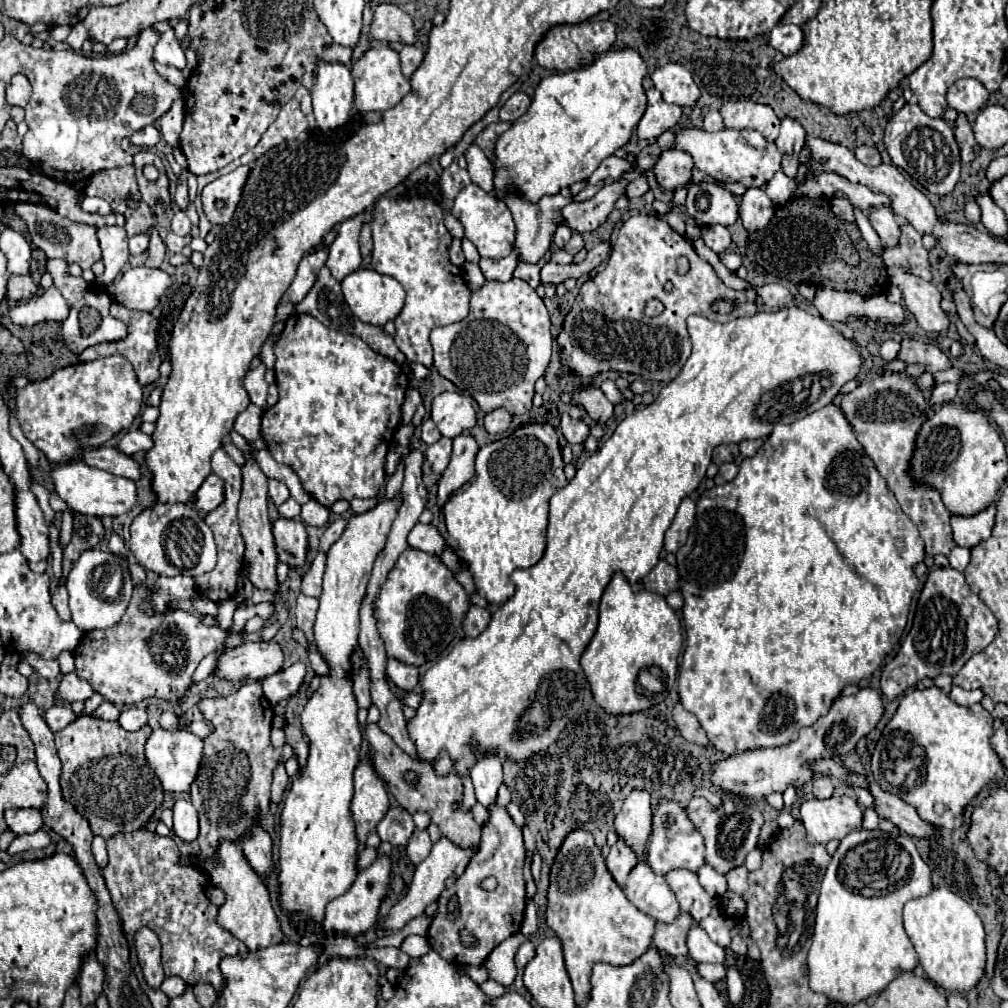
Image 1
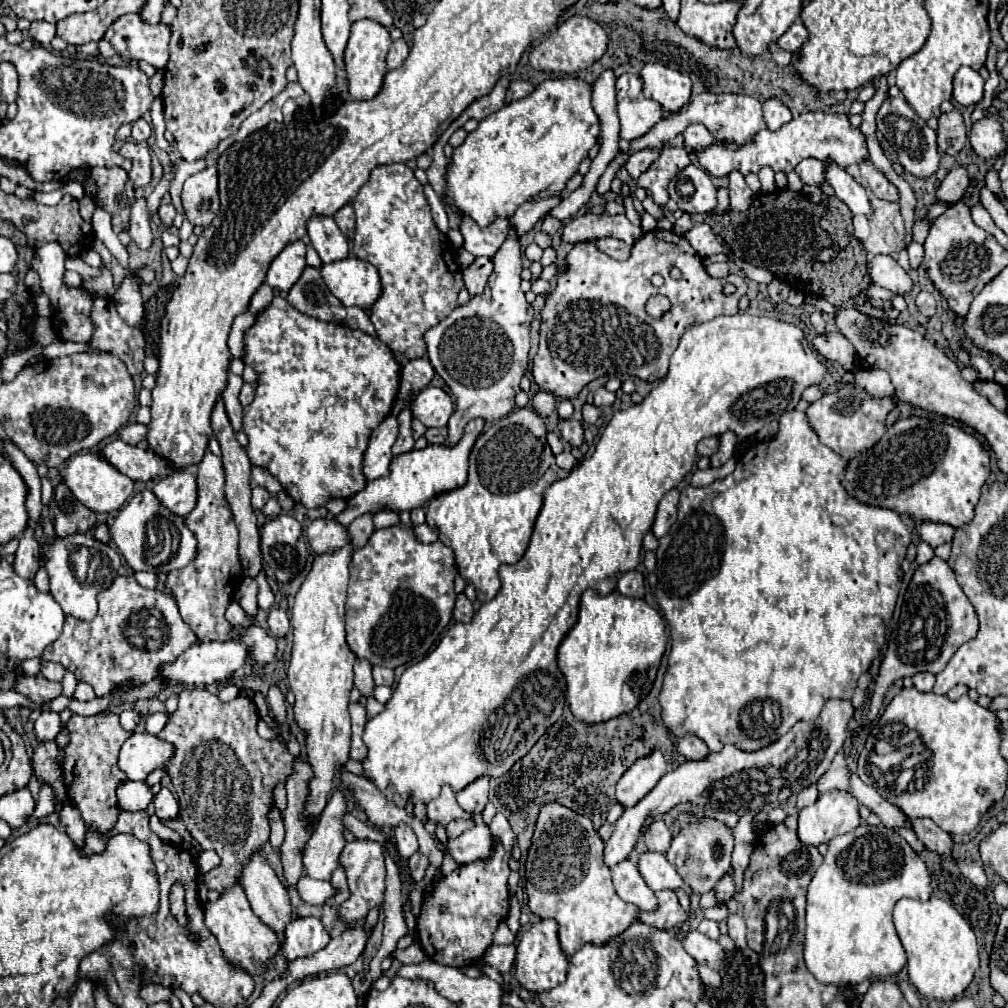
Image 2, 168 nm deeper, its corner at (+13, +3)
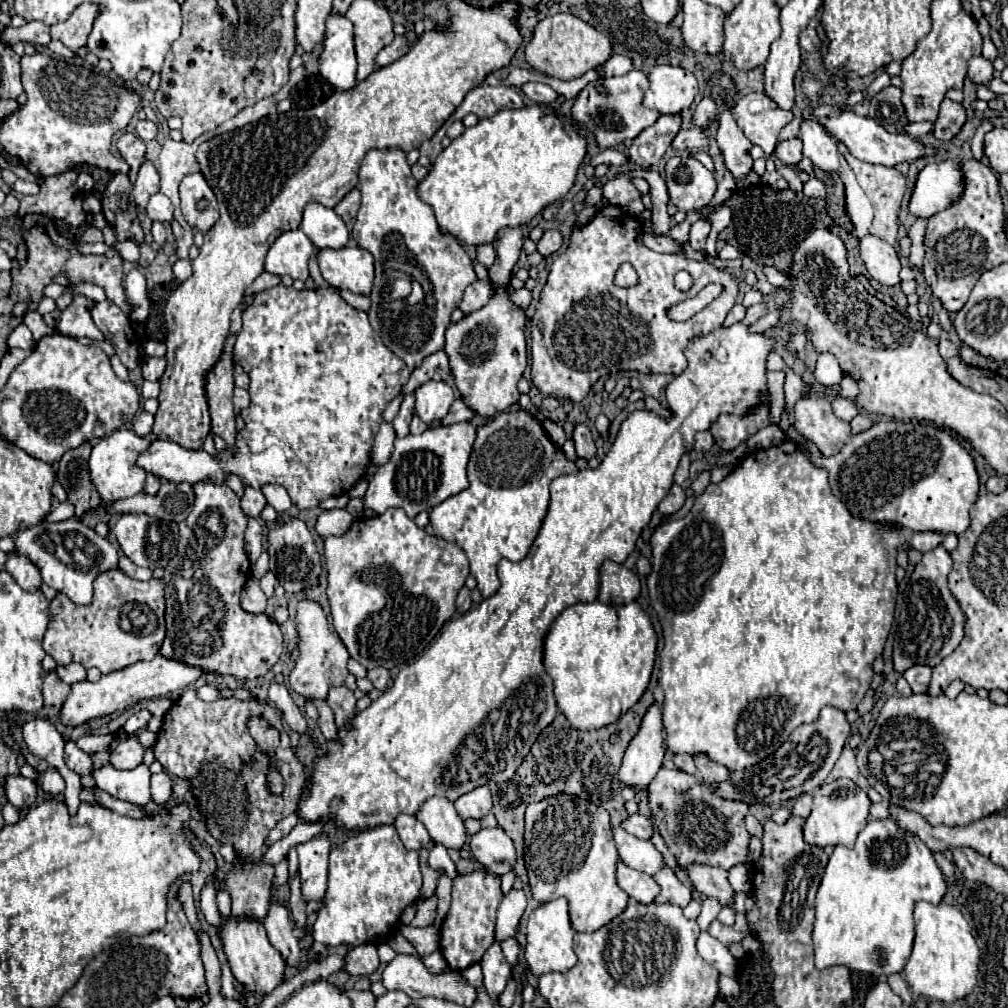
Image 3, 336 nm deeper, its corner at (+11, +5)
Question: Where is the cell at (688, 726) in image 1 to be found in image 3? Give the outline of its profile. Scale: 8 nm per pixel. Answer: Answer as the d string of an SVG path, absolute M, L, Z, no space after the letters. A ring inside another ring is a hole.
M697 754L695 756L695 764L699 770L699 776L707 782L707 784L721 784L725 780L729 780L729 770L725 766L715 764L713 760L709 760L705 754Z

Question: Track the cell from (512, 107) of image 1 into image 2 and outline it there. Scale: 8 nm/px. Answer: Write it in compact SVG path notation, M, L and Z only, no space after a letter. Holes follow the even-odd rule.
M521 80L511 82L511 86L507 88L507 94L505 94L505 104L519 100L519 98L525 98L531 90L533 90L533 86L529 82L521 82Z

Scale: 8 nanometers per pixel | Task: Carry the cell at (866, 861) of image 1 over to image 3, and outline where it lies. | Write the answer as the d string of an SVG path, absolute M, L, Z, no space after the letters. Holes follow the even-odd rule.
M893 818L869 820L855 848L835 846L815 902L815 966L847 966L867 974L901 972L913 948L913 906L919 900L939 904L947 882L933 852Z

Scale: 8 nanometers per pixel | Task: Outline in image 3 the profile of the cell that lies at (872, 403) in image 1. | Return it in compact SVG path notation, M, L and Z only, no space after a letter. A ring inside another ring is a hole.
M805 396L795 404L793 428L809 442L815 442L825 456L837 454L851 438L849 424L833 414L827 398L819 396Z

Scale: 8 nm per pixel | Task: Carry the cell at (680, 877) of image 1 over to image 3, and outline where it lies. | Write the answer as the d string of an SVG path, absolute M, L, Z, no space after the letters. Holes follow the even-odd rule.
M615 828L613 834L615 834L615 844L619 850L619 856L629 868L635 868L645 874L655 874L663 866L661 852L657 852L649 840L635 838L629 832L625 832L623 828Z

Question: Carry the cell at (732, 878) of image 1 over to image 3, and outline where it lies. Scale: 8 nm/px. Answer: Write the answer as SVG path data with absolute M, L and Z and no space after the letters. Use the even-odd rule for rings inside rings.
M705 898L703 900L703 910L701 910L699 918L697 918L697 924L701 926L701 930L707 930L709 928L709 924L717 918L717 914L719 914L721 908L723 906L717 900L713 900L713 898Z

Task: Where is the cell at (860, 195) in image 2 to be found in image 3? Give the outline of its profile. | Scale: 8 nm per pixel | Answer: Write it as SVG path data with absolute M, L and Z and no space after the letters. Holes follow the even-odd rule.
M803 118L799 128L799 138L803 142L803 156L807 156L817 168L837 174L843 172L837 154L837 144L817 120Z

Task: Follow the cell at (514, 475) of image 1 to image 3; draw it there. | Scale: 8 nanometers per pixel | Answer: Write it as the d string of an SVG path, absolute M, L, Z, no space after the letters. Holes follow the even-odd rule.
M505 410L493 416L489 422L477 426L477 438L473 444L473 452L467 466L469 488L449 496L445 502L437 504L429 512L431 526L437 538L457 544L469 558L471 574L477 578L477 588L483 598L489 598L497 592L499 578L497 578L497 564L501 558L523 560L541 528L541 522L547 514L549 506L549 482L563 474L577 474L575 462L569 462L563 452L549 440L541 422L529 416L523 410Z

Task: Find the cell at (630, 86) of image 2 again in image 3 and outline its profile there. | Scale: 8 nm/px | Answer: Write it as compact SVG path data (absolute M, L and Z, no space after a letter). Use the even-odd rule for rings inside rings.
M631 70L623 76L611 76L611 78L601 78L601 80L589 82L577 94L577 98L571 106L571 118L581 130L595 136L595 140L601 148L613 148L627 138L633 140L639 136L639 132L643 132L647 126L655 124L659 118L657 110L649 110L643 106L643 94L645 94L647 86L649 86L647 76L639 70Z

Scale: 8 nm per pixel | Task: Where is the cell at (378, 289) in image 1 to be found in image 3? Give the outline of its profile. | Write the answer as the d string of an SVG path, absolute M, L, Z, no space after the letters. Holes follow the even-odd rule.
M345 246L339 250L325 248L317 254L321 276L329 286L351 290L355 294L371 294L373 288L373 256L361 246Z

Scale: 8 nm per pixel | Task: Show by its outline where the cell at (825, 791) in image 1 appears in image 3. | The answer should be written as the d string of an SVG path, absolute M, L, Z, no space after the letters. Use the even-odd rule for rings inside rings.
M801 794L795 804L793 804L793 816L799 816L799 818L807 818L809 812L811 812L811 806L813 806L813 796L811 794Z

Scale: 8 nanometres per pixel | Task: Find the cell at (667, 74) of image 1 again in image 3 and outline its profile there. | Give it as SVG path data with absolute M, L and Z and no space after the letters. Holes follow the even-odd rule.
M655 66L649 74L649 88L645 92L645 108L661 114L679 114L687 110L697 96L695 76L677 66Z

